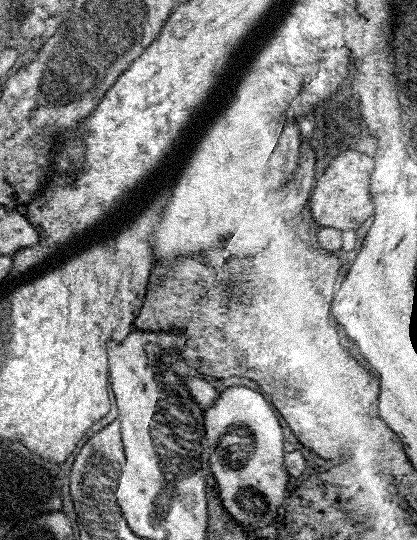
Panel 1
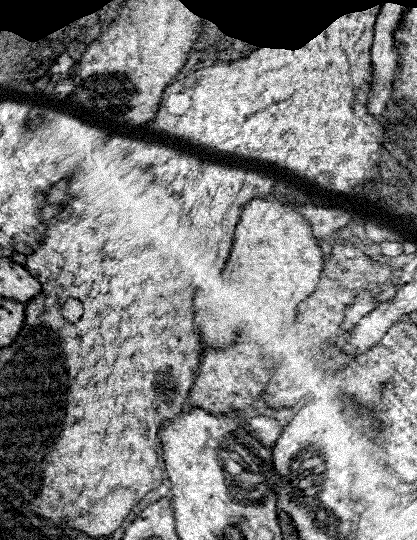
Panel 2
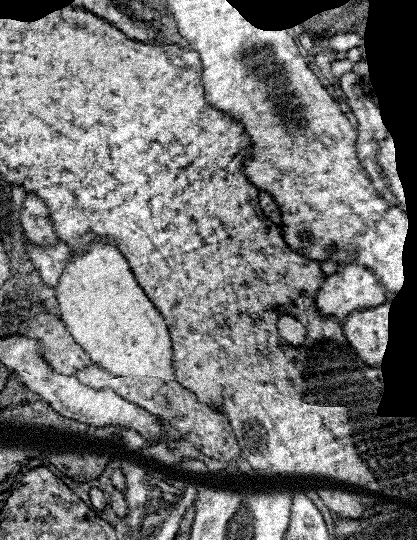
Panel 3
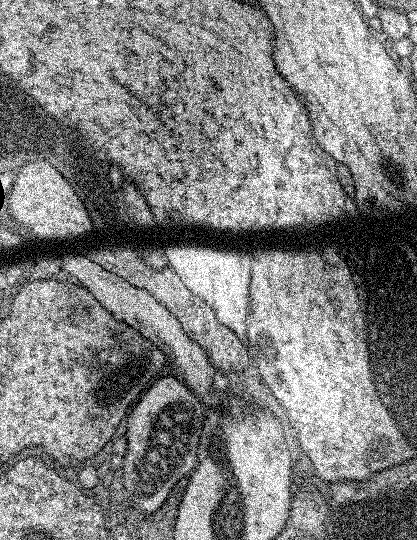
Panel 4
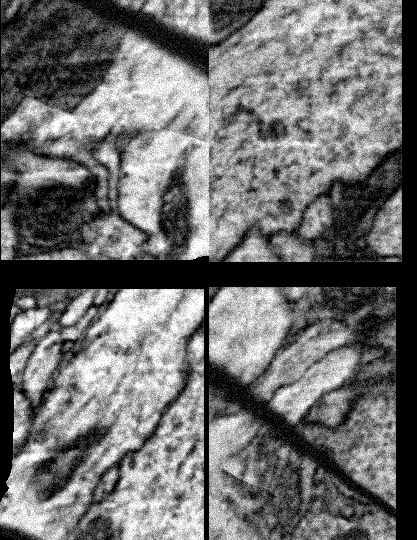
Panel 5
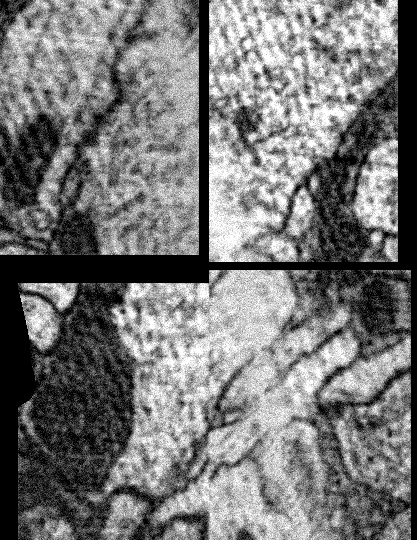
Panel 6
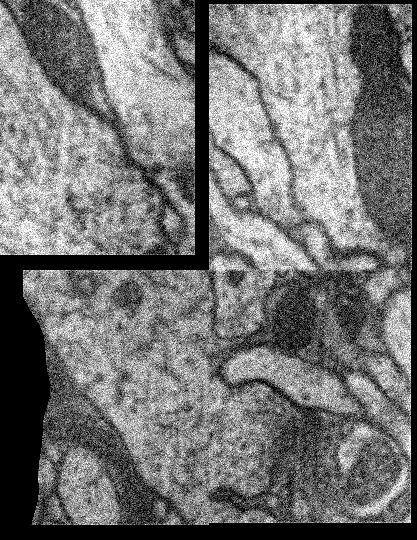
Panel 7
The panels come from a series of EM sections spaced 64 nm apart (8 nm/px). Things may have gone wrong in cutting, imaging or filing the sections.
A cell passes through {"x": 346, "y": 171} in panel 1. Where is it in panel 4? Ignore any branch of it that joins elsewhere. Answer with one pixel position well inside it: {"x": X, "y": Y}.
{"x": 43, "y": 205}

